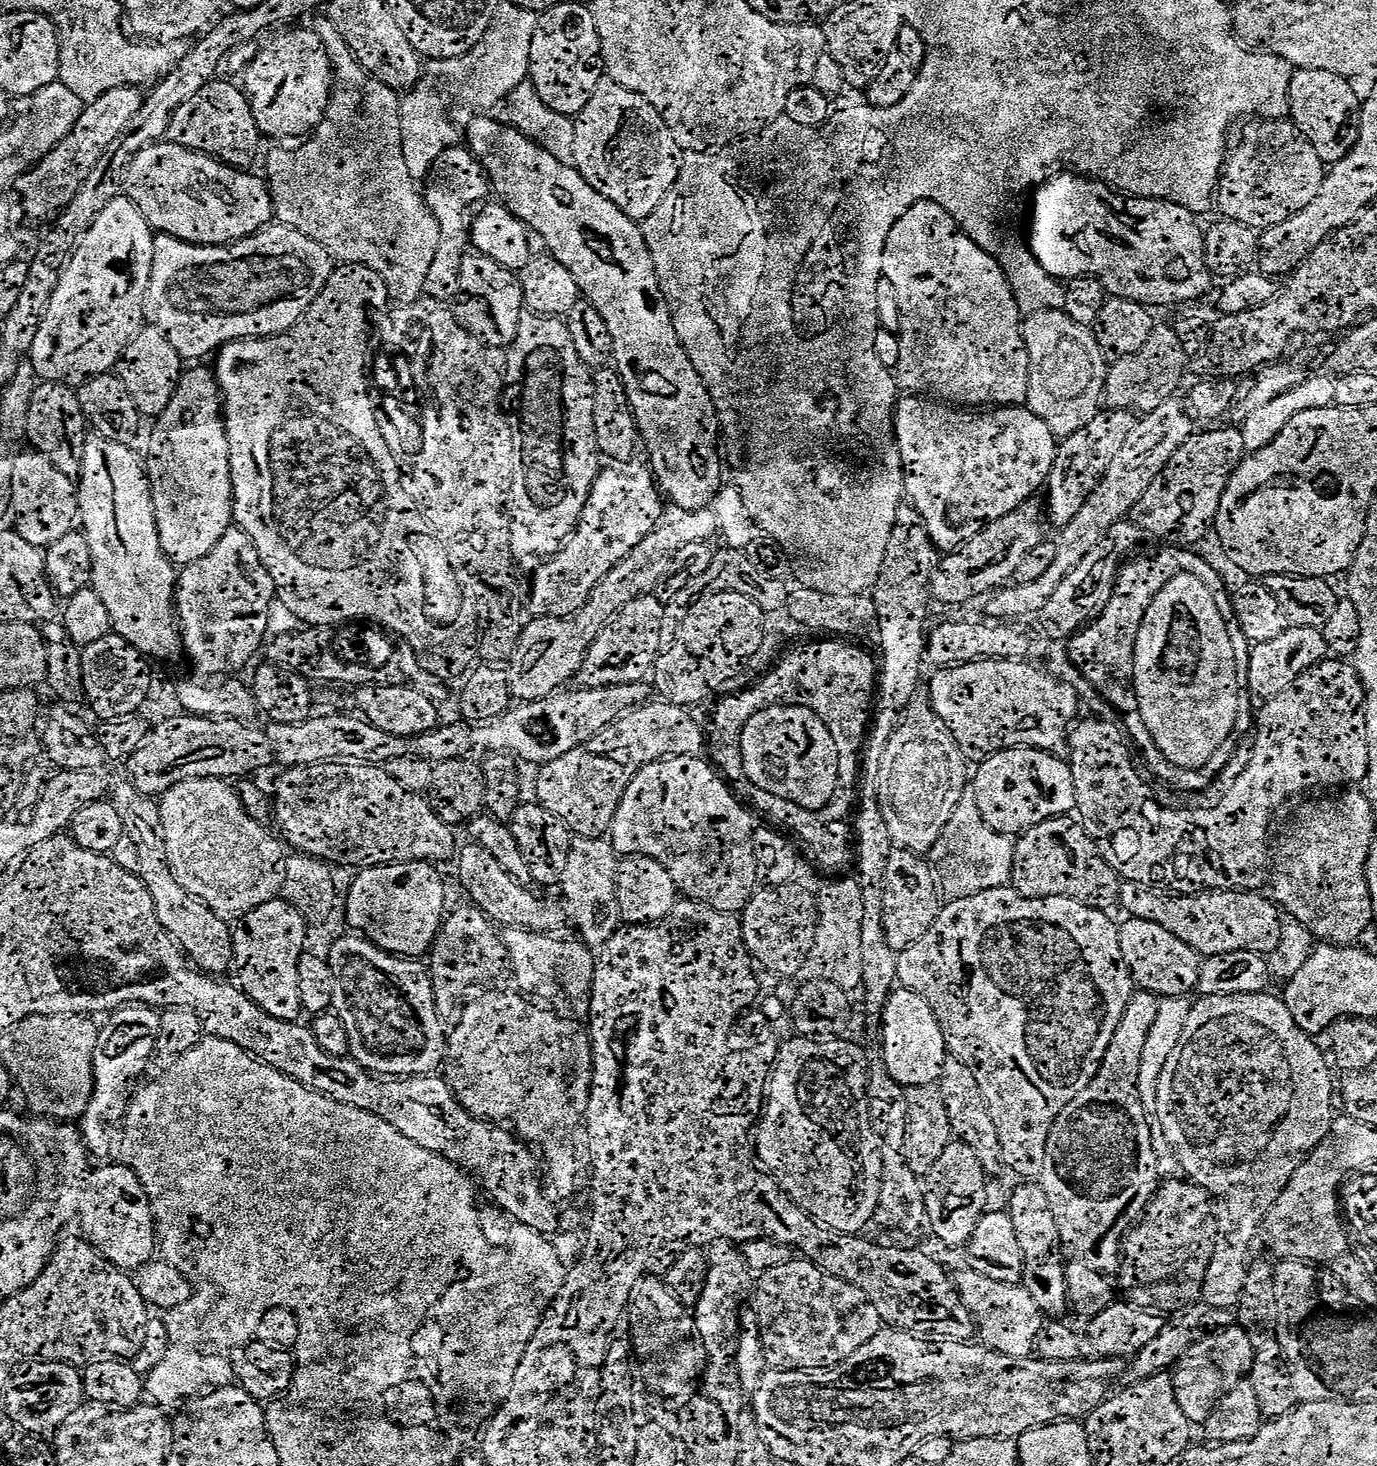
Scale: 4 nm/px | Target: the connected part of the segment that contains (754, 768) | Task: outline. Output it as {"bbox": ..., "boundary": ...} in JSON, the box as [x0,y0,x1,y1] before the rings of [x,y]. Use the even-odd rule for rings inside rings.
{"bbox":[738,706,838,794],"boundary":[[[778,706],[762,710],[762,714],[754,714],[754,718],[746,722],[739,740],[738,755],[740,755],[740,764],[744,767],[744,776],[760,794],[767,794],[768,786],[780,786],[780,782],[786,776],[788,784],[804,782],[802,778],[806,778],[808,768],[834,768],[834,782],[838,782],[838,750],[834,746],[834,738],[830,738],[830,730],[826,730],[823,722],[810,710],[794,706]]]}

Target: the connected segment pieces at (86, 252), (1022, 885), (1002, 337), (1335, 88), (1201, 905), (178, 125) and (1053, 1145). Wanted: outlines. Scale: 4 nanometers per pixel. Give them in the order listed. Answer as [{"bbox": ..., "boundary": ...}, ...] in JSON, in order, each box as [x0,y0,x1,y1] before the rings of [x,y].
[{"bbox":[30,194,154,389],"boundary":[[[119,194],[107,203],[106,210],[98,214],[93,225],[79,240],[68,264],[61,274],[58,288],[50,299],[46,316],[38,326],[30,363],[32,371],[45,384],[68,384],[74,389],[99,376],[109,375],[119,365],[120,356],[130,346],[133,338],[145,327],[144,299],[150,286],[150,274],[154,266],[153,228],[143,217],[141,210],[126,195]]]},{"bbox":[1010,818,1122,910],"boundary":[[[1072,818],[1047,820],[1015,841],[1010,887],[1022,898],[1074,898],[1091,908],[1112,910],[1120,899],[1122,881],[1100,859],[1096,843],[1084,833],[1084,825]]]},{"bbox":[882,202,1030,408],"boundary":[[[918,202],[914,206],[910,206],[910,210],[906,210],[906,214],[902,214],[902,218],[898,218],[898,222],[894,222],[894,230],[890,230],[890,238],[886,238],[886,246],[882,254],[882,270],[884,271],[884,280],[892,287],[892,292],[896,295],[896,308],[900,311],[900,328],[898,327],[898,335],[900,338],[900,353],[898,354],[898,366],[894,370],[897,385],[905,393],[913,396],[922,396],[925,398],[937,398],[942,402],[949,402],[954,406],[999,406],[1001,408],[1014,408],[1017,406],[1027,405],[1028,402],[1028,383],[1030,382],[1030,358],[1026,354],[1026,342],[1024,341],[1024,333],[1022,331],[1022,313],[1018,302],[1014,298],[1014,290],[1010,286],[1010,282],[1006,278],[1006,274],[1002,270],[1002,266],[990,254],[986,254],[986,250],[981,248],[973,242],[965,229],[958,226],[958,222],[954,222],[954,218],[950,218],[950,214],[946,214],[946,210],[942,210],[941,204],[934,202]]]},{"bbox":[1288,68,1361,166],"boundary":[[[1297,68],[1288,81],[1288,106],[1290,119],[1300,133],[1314,146],[1318,158],[1326,166],[1342,162],[1360,137],[1361,93],[1356,93],[1353,81],[1344,76],[1330,74],[1330,70]]]},{"bbox":[1178,891,1285,958],"boundary":[[[1207,891],[1184,896],[1178,916],[1180,940],[1204,958],[1235,952],[1272,952],[1278,946],[1278,938],[1282,938],[1285,921],[1281,909],[1269,897],[1268,900],[1260,892]]]},{"bbox":[166,78,262,170],"boundary":[[[224,78],[211,80],[202,86],[202,90],[198,90],[198,94],[194,94],[194,98],[190,98],[190,102],[182,102],[182,106],[178,106],[168,127],[166,140],[202,154],[216,156],[221,162],[241,170],[249,167],[247,164],[251,162],[256,147],[262,143],[250,102],[237,85],[235,88],[227,84]]]},{"bbox":[1042,990,1162,1274],"boundary":[[[1140,990],[1133,995],[1094,1082],[1090,1082],[1090,1086],[1086,1086],[1086,1090],[1082,1090],[1082,1094],[1078,1094],[1078,1098],[1074,1098],[1074,1102],[1062,1110],[1062,1114],[1058,1114],[1046,1146],[1042,1186],[1046,1190],[1046,1198],[1050,1198],[1054,1222],[1058,1222],[1060,1243],[1065,1249],[1073,1248],[1077,1257],[1105,1274],[1121,1271],[1124,1241],[1148,1211],[1148,1205],[1162,1183],[1160,1160],[1152,1145],[1154,1128],[1138,1090],[1142,1050],[1146,1050],[1146,1038],[1150,1034],[1150,1026],[1154,1026],[1154,1018],[1158,1018],[1160,1002],[1161,997],[1151,992]]]}]

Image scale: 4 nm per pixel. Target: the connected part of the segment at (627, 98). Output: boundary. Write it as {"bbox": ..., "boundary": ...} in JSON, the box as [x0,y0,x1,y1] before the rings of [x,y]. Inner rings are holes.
{"bbox":[578,78,686,222],"boundary":[[[602,78],[598,86],[594,86],[594,94],[590,94],[590,102],[587,109],[578,117],[578,167],[582,178],[602,194],[602,198],[610,198],[622,214],[626,214],[637,222],[642,222],[658,210],[662,198],[670,194],[674,182],[678,182],[680,167],[686,153],[684,149],[674,142],[674,134],[666,126],[666,122],[642,98],[642,94],[634,94],[634,90],[626,90],[618,86],[618,82]]]}

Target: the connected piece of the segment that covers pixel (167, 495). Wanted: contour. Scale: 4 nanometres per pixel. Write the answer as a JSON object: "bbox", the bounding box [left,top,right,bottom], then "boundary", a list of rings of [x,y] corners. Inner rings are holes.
{"bbox":[146,366,234,566],"boundary":[[[204,366],[189,367],[181,375],[178,382],[178,390],[174,394],[174,398],[170,398],[170,406],[166,406],[166,410],[161,416],[155,417],[153,424],[156,425],[153,426],[152,437],[148,440],[148,452],[146,450],[150,486],[153,488],[154,518],[158,526],[158,538],[160,539],[162,550],[168,555],[168,559],[177,566],[193,564],[194,562],[198,562],[198,558],[206,558],[206,554],[210,554],[210,550],[214,550],[214,546],[218,546],[222,534],[226,534],[226,530],[233,527],[234,524],[232,518],[232,475],[230,474],[230,458],[228,457],[228,439],[226,438],[226,430],[224,429],[220,385],[217,384],[215,375],[209,369],[207,372],[206,369],[200,367]]]}

